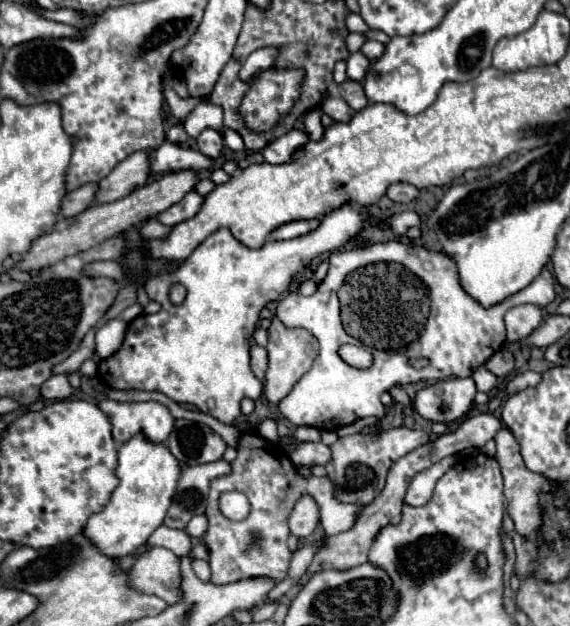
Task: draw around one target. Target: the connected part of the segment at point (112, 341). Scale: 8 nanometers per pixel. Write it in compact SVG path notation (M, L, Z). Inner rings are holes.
M121 318L107 320L101 328L97 328L95 342L97 342L97 356L101 360L113 356L123 346L125 330L127 330L127 322Z

